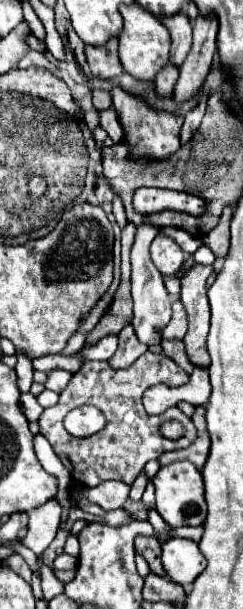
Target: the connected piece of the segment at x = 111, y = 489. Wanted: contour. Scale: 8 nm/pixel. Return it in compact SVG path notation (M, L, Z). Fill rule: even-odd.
M106 481L100 483L98 487L72 487L72 495L84 495L88 501L100 505L102 509L118 509L126 503L128 499L128 483L124 481Z

